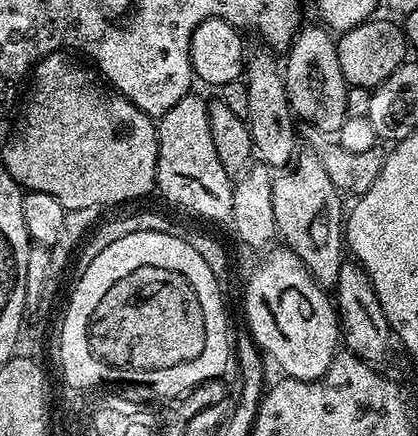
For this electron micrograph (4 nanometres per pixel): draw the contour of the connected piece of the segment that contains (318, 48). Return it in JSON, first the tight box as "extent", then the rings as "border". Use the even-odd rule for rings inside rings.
{"extent":[286,24,347,135],"border":[[[318,24],[300,28],[299,34],[286,50],[287,98],[291,100],[291,112],[300,122],[313,125],[324,135],[338,134],[341,123],[347,115],[347,81],[341,75],[337,63],[336,42],[326,28]],[[319,28],[319,29],[318,29]],[[331,37],[332,41],[331,41]],[[336,105],[336,109],[331,109]]]}

